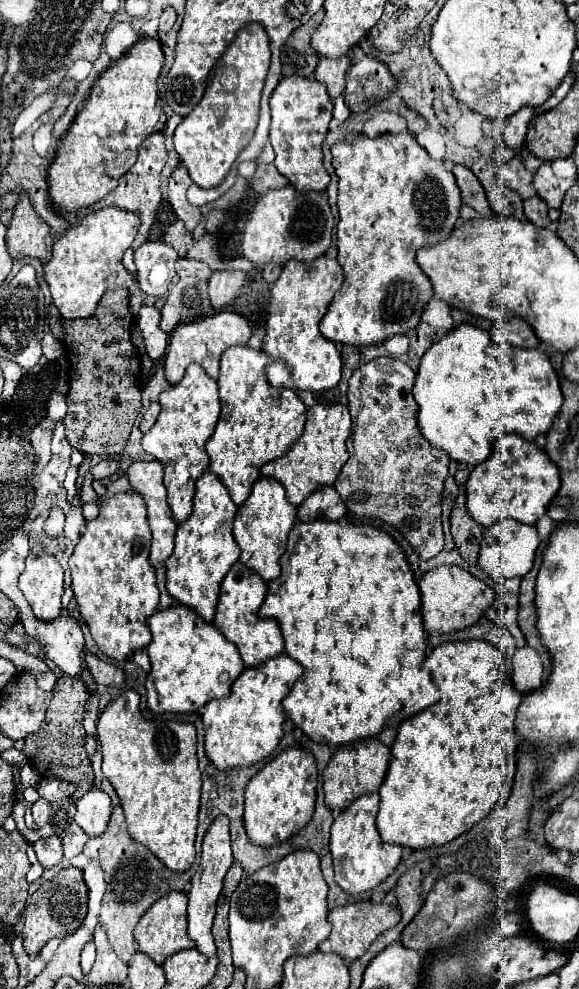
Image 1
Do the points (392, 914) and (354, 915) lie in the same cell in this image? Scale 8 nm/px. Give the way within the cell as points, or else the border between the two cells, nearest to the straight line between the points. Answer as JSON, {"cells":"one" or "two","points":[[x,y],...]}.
{"cells":"one","points":[[373,911]]}

